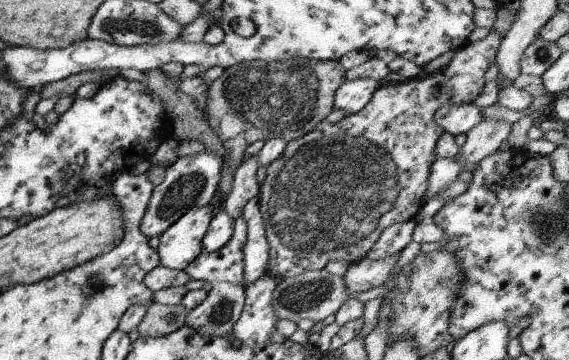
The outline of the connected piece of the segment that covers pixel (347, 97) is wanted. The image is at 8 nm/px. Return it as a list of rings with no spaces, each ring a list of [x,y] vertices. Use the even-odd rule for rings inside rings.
[[[373,79],[346,80],[335,93],[333,109],[342,110],[344,115],[358,113],[370,103],[379,87]]]

